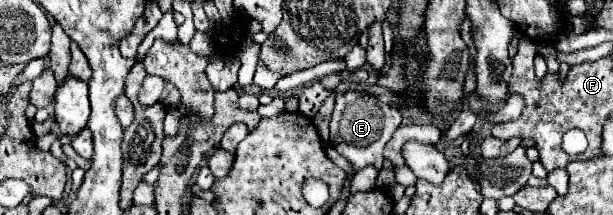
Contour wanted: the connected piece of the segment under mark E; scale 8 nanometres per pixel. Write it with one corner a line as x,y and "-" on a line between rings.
345,91
345,93
337,95
335,111
333,111
333,117
331,117
331,127
329,127
331,145
351,165
351,171
347,173
347,179
345,179
345,185
343,185
343,191
341,191
341,199
349,197
349,185
351,185
353,173
357,173
359,169
369,167
369,165
373,165
375,169
381,169
381,165
383,165
383,147
391,139
393,131
399,125
401,125
399,109
377,101
375,97
371,97
365,91

